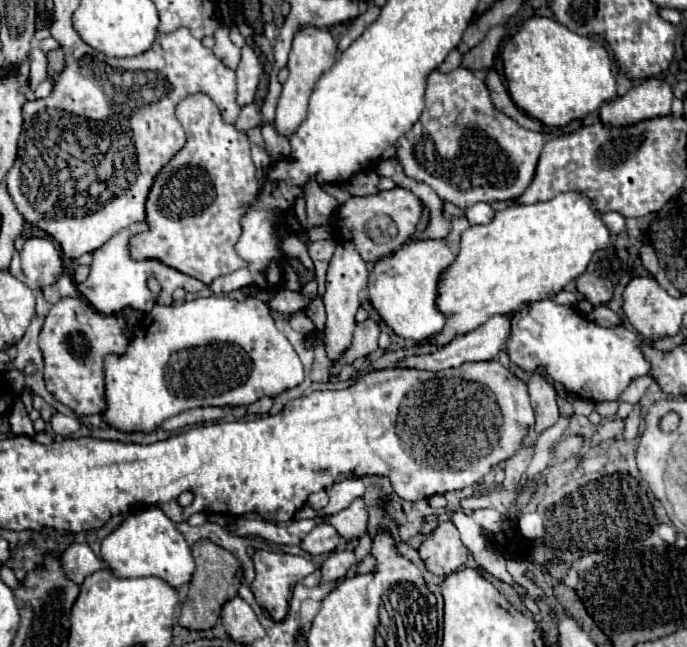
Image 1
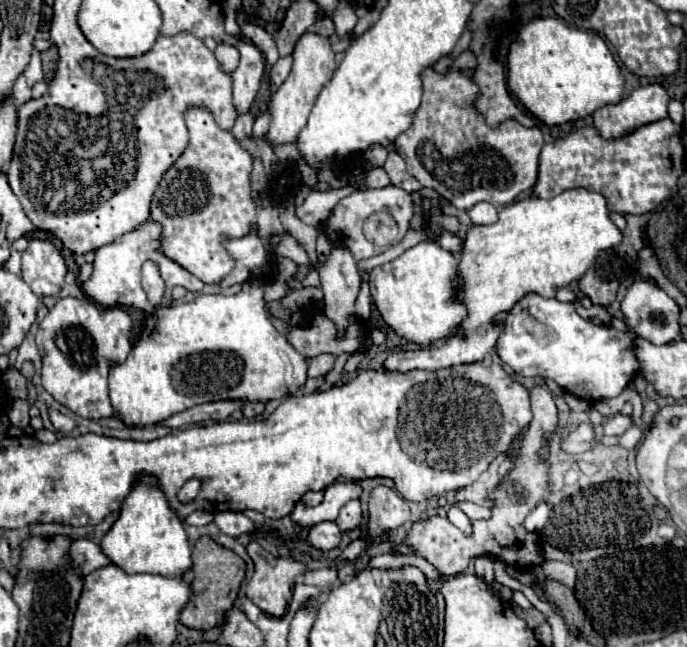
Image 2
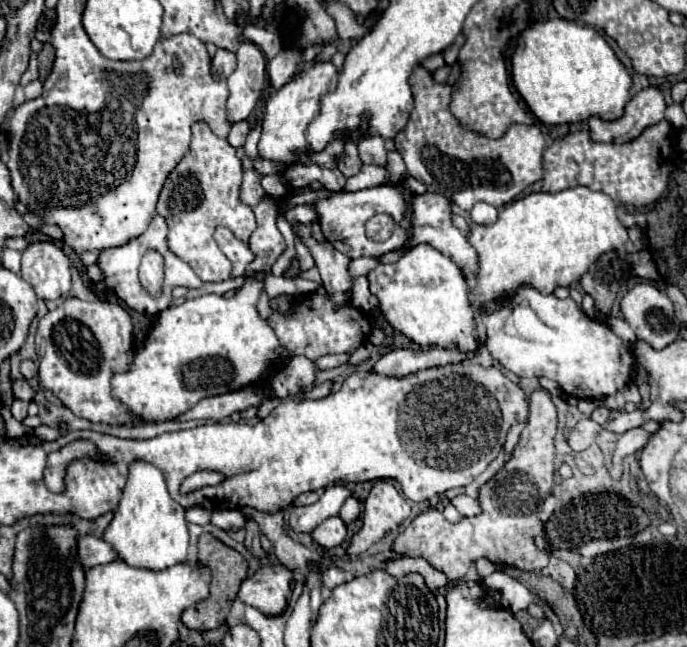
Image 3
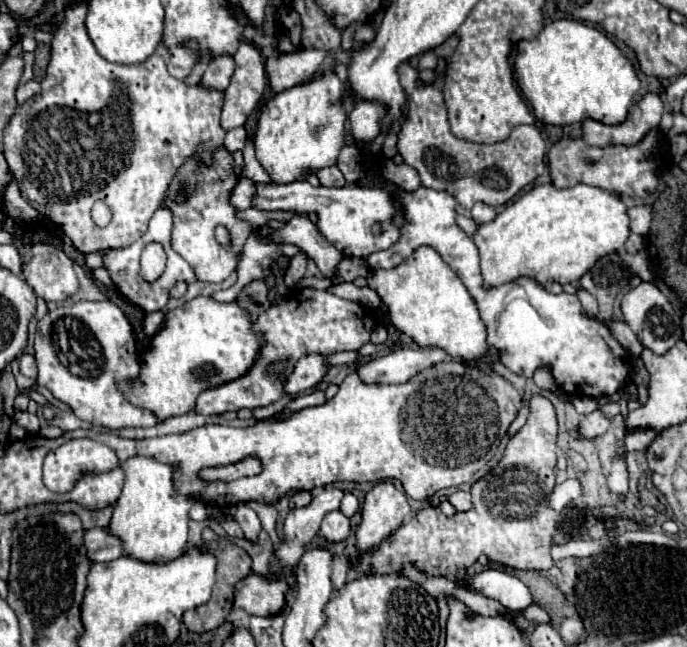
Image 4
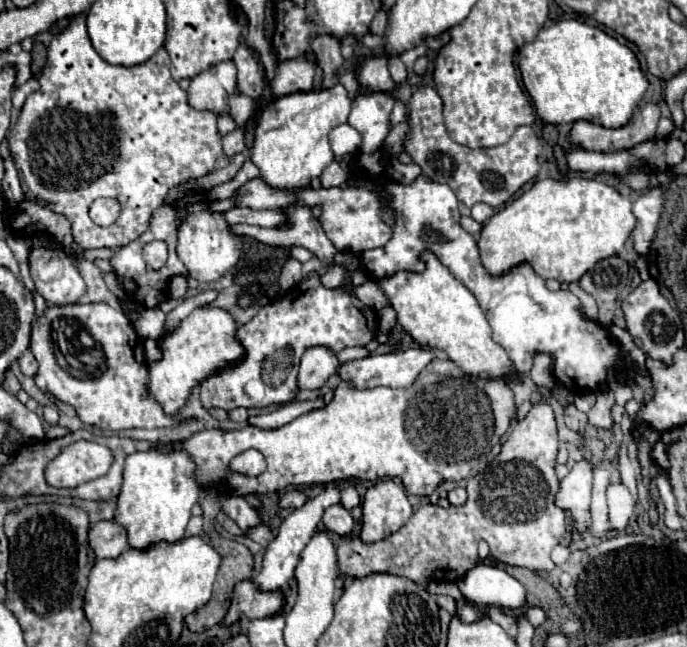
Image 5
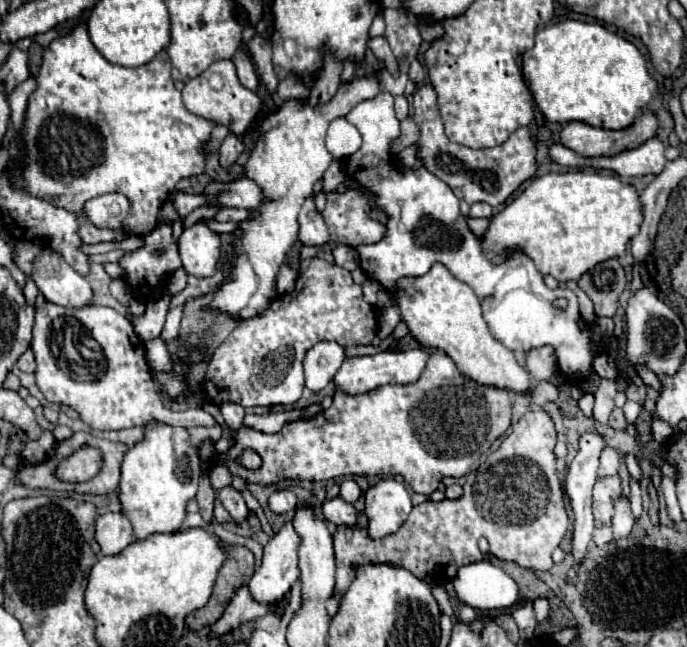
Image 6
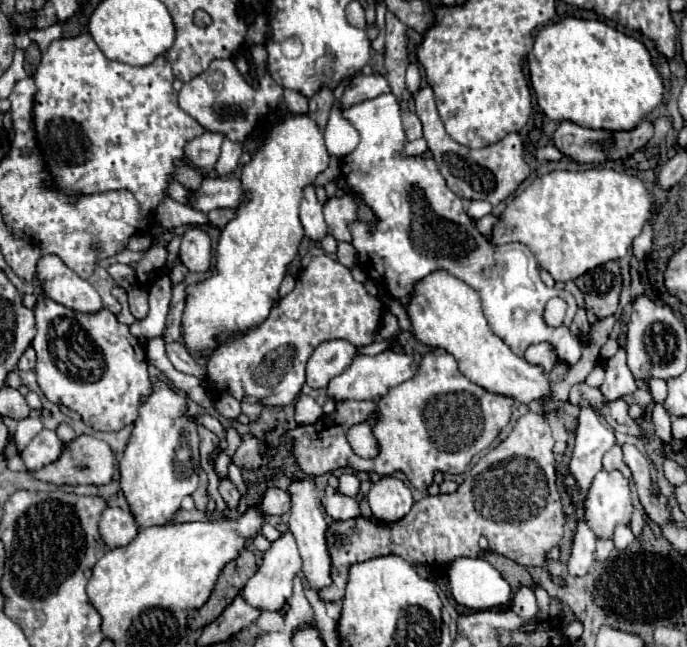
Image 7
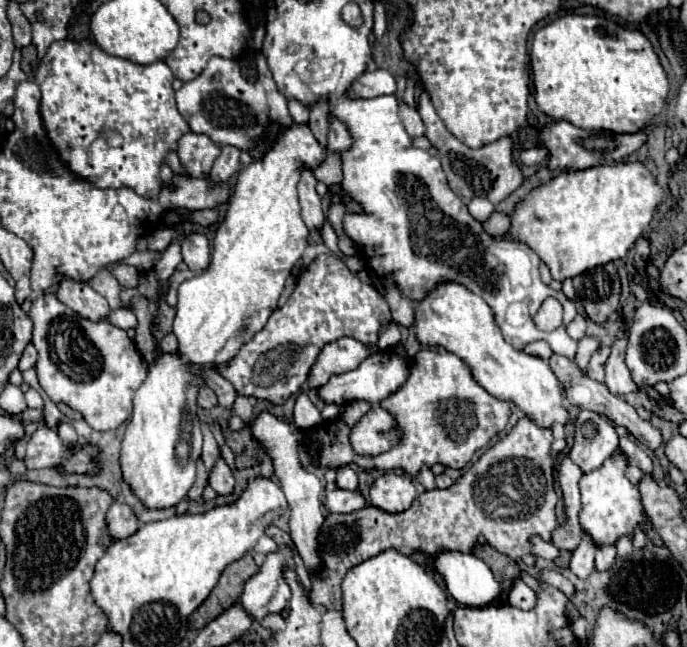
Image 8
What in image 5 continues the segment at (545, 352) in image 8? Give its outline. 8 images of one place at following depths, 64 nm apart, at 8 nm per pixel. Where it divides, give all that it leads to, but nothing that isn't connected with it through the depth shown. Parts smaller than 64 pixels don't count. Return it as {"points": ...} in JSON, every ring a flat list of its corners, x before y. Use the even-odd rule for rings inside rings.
{"points":[[536,354,534,356,534,364,532,370,528,372,528,376,532,378,532,382,536,386,546,386,546,388,554,388,554,372,552,372,552,358,550,354]]}

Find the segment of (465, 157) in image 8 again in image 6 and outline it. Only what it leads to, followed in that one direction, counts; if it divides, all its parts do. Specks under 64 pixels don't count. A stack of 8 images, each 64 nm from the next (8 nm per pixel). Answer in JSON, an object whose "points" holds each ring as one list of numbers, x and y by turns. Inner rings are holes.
{"points":[[430,84,420,86,414,94,414,120,420,128,418,144,424,166,438,178,442,178,454,190,454,194,460,200,466,200,468,204,486,202,490,206,498,206,506,202,506,198,536,172,536,146,528,128,518,128,514,134,510,134,510,138,504,144,494,148,472,150,462,144,450,142,444,134,440,110,436,104,436,92]]}

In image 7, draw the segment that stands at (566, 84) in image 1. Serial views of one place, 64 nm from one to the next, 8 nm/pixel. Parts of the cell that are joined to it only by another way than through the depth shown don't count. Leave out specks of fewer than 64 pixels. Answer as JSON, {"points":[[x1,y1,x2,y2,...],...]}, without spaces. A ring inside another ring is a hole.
{"points":[[564,18,560,22,540,28,534,38,534,48,528,56,528,66,530,82,536,92,536,102,540,110,556,122,570,120,578,126,602,128,612,132,632,130,654,108,658,108,664,98,664,84,660,72,656,70,646,46,640,40,626,36,624,32,608,26,602,20]]}

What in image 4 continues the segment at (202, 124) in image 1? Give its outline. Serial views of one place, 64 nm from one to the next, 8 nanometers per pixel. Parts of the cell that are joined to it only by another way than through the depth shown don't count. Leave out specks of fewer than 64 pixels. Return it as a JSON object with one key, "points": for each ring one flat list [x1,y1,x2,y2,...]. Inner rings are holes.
{"points":[[226,148,214,152,214,164,202,166,198,160,186,160,180,174,172,180,170,192,166,198,168,206,184,206,184,182,182,176,188,178,188,208,184,212,174,214,174,230,172,230,172,248,192,266,196,278,200,282,222,282,226,280,238,264,238,254,242,252,244,242,252,234,252,226,240,218,236,218,236,208,230,206,230,194,238,184,238,176,232,168,232,154],[216,226,224,226,230,234,230,246,220,246,214,238]]}

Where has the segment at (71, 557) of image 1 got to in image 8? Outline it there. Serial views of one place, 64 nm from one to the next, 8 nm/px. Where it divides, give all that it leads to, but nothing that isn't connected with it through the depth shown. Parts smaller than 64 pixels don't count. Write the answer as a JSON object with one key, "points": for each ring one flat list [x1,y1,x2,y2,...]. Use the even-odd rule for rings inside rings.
{"points":[[114,502,106,514,108,520,108,530,112,538,128,538,130,534,134,534,138,530,138,518,134,514,134,510,128,504,122,502]]}

